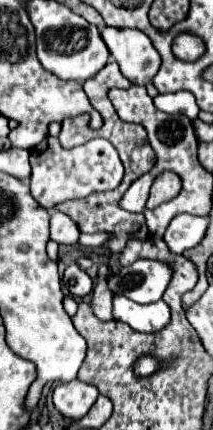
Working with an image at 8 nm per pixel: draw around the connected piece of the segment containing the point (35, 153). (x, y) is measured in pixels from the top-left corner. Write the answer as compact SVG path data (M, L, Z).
M46 137L42 143L38 143L38 147L30 149L30 165L32 165L32 177L30 177L32 195L46 209L52 209L54 205L66 199L116 189L124 175L118 153L106 139L90 139L84 145L64 149L56 137Z

